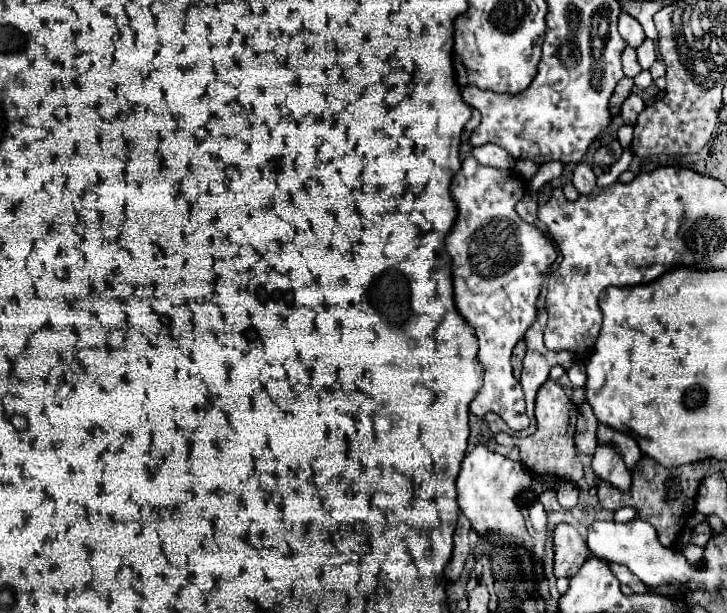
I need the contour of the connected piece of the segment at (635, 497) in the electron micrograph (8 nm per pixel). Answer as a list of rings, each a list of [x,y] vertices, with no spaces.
[[[643,455],[635,467],[633,473],[633,481],[631,481],[631,489],[629,491],[621,491],[615,489],[611,483],[607,481],[599,481],[597,485],[597,497],[603,509],[611,509],[617,511],[625,505],[633,505],[639,509],[639,519],[651,523],[659,535],[659,541],[665,543],[665,547],[673,547],[675,539],[683,533],[687,519],[691,517],[691,513],[695,511],[695,495],[697,489],[701,485],[701,481],[707,477],[709,473],[709,461],[697,461],[685,467],[663,467],[657,461],[653,461],[651,457]]]

